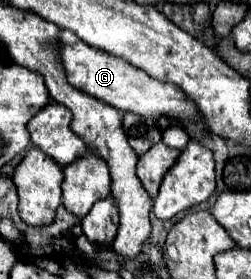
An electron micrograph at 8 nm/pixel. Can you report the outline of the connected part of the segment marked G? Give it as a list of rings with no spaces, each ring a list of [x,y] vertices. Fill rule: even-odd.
[[[61,30],[59,32],[59,58],[65,66],[67,80],[71,86],[77,90],[91,94],[93,98],[125,112],[133,112],[139,116],[147,118],[159,118],[159,116],[173,116],[173,118],[189,118],[189,120],[199,120],[197,108],[193,102],[189,102],[183,92],[167,82],[157,82],[149,78],[145,72],[139,68],[131,66],[123,58],[111,56],[107,52],[101,52],[97,48],[87,46],[81,42],[73,32]]]

